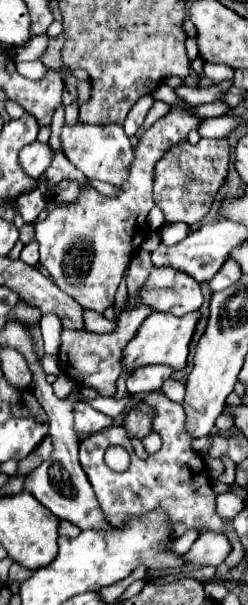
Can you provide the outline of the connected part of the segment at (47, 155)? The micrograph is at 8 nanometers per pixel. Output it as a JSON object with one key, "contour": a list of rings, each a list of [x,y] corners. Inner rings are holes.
{"contour":[[[36,140],[20,150],[18,160],[30,178],[38,178],[52,162],[52,148],[50,144],[42,144]]]}

